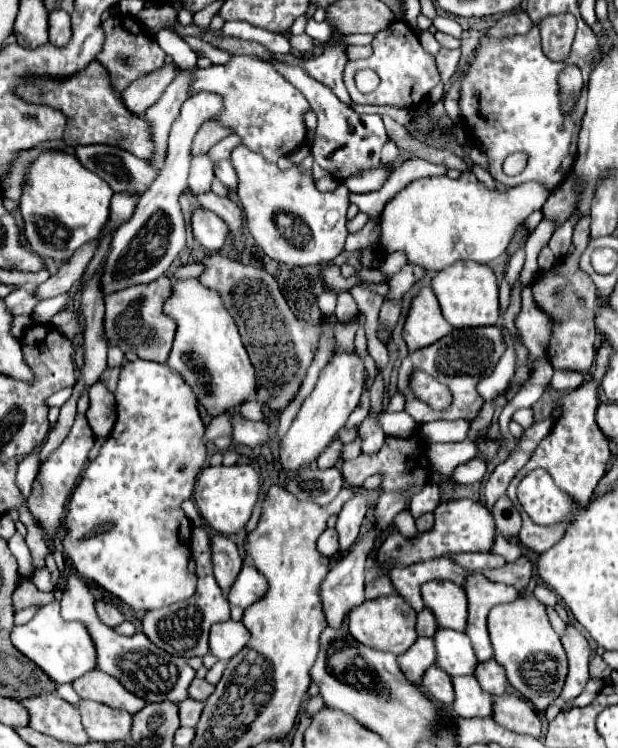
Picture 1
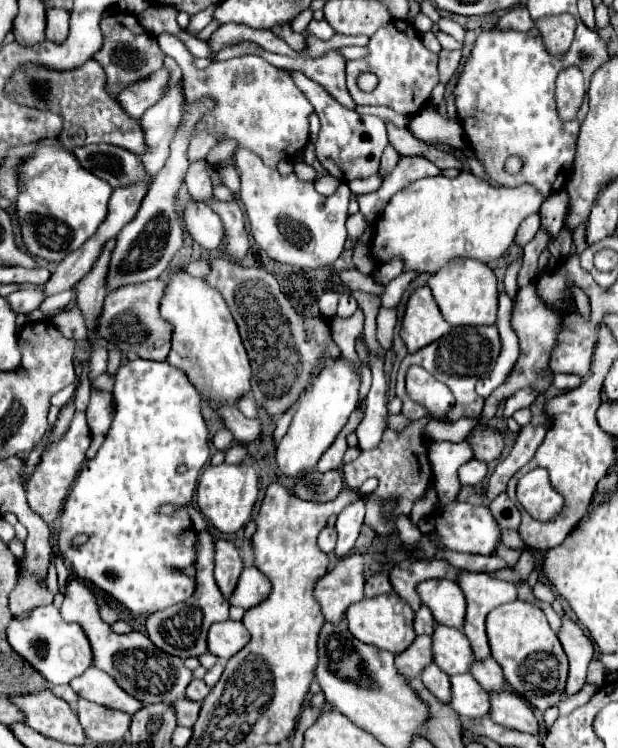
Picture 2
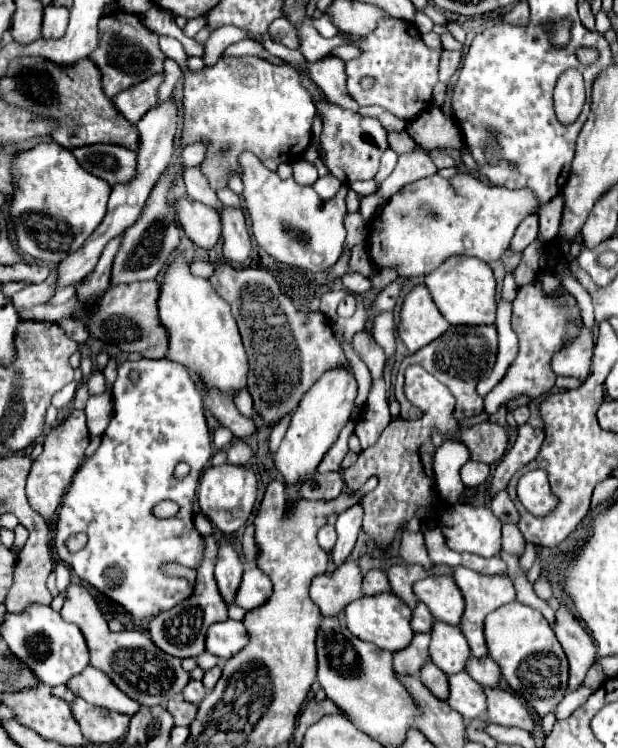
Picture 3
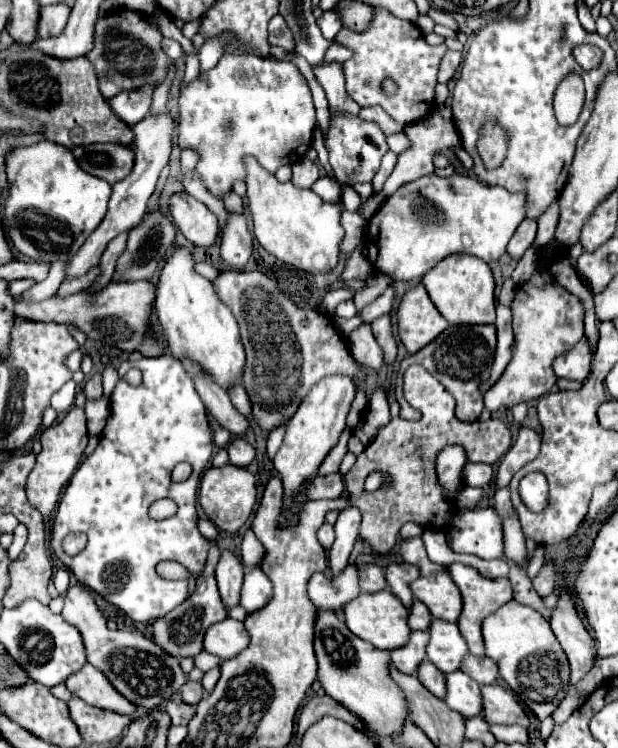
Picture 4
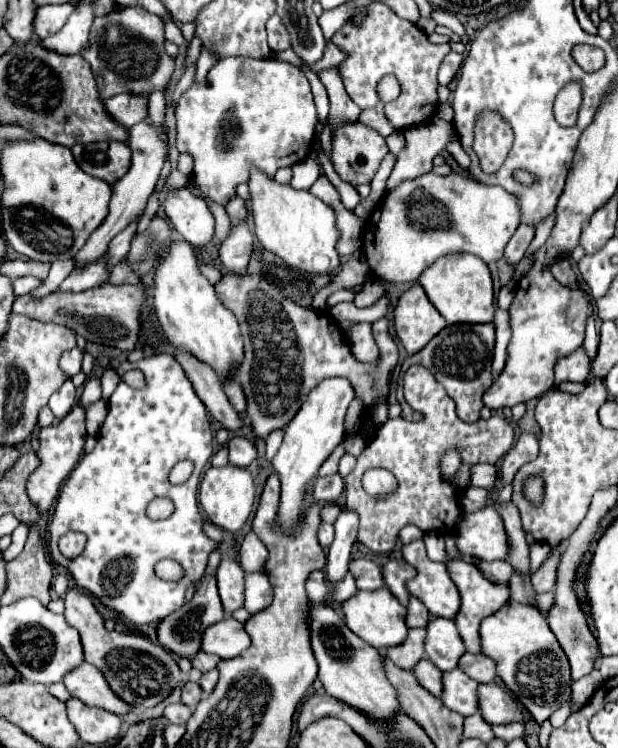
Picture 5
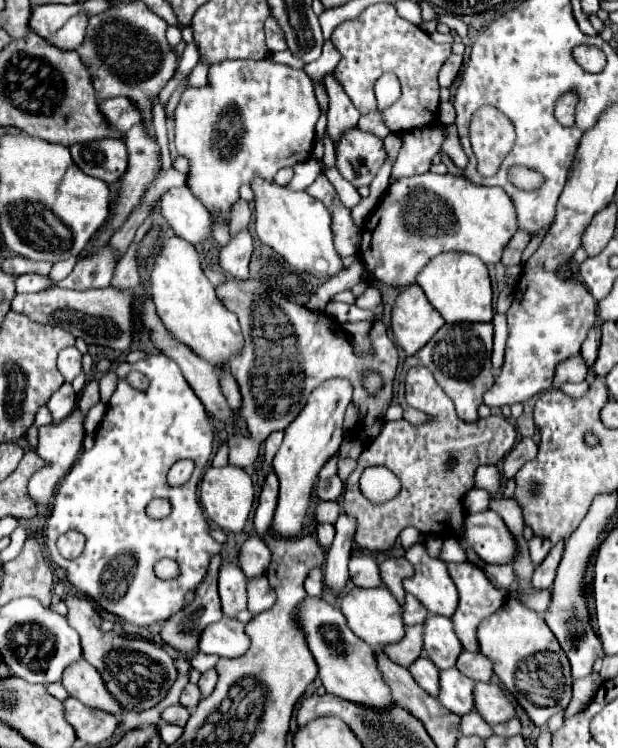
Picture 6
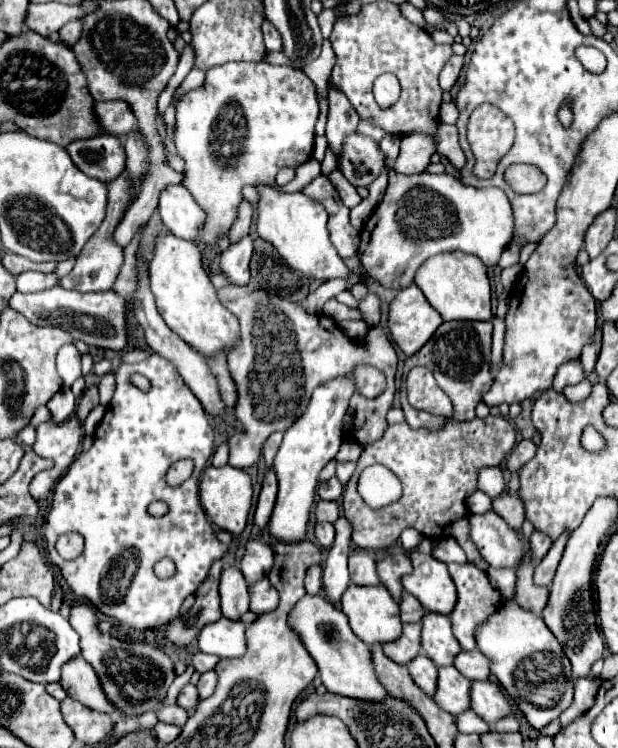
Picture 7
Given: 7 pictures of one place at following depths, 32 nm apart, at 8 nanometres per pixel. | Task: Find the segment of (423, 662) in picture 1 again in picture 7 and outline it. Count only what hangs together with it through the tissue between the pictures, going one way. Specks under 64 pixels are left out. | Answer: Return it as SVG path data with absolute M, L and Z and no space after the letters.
M404 624L400 640L382 646L384 654L396 664L408 664L420 654L420 624Z

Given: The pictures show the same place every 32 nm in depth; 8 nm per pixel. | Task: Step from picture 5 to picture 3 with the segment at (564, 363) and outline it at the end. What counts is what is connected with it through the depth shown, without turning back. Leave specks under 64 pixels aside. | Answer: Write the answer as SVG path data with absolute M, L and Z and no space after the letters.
M580 326L580 332L574 340L568 340L568 344L564 344L564 348L560 348L560 352L556 352L552 356L552 370L558 376L576 376L580 380L584 380L590 372L590 358L592 358L592 350L594 350L594 338L596 332Z

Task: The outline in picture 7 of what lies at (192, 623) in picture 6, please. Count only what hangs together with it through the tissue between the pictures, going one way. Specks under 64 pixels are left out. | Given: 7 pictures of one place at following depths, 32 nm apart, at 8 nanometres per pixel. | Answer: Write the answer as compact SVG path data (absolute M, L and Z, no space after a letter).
M214 560L206 580L196 590L196 602L188 612L178 614L164 628L164 638L182 650L190 650L196 644L200 630L222 618L218 582L222 572L222 560Z

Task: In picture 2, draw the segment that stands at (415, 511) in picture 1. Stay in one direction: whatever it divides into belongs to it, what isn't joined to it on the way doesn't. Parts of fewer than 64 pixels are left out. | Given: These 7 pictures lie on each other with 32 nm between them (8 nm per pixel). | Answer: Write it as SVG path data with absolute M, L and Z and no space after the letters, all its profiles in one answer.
M430 486L426 493L422 497L418 498L413 504L410 516L412 523L417 526L422 516L424 516L425 513L432 512L438 503L439 498L437 491L434 486Z

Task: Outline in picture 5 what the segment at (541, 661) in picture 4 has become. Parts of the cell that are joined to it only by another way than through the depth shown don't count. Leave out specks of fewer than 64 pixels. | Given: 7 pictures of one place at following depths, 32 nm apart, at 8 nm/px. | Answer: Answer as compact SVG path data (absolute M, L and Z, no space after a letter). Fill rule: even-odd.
M510 600L502 610L482 622L480 638L482 654L496 662L498 676L520 698L520 702L528 708L528 712L538 724L548 720L550 714L570 698L570 664L542 612L532 606ZM530 678L544 678L544 688ZM538 698L546 702L538 702Z

